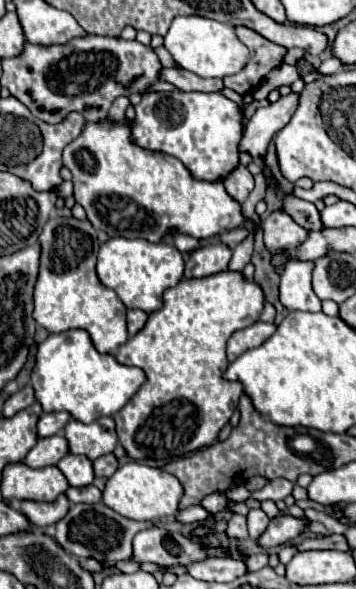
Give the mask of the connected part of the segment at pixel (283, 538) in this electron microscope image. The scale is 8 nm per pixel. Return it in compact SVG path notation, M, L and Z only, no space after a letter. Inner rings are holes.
M279 514L271 520L269 528L259 538L259 544L263 548L273 548L273 546L287 544L293 538L297 538L307 528L307 524L309 524L307 518L295 518L291 514Z

